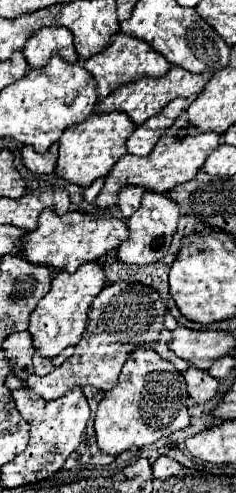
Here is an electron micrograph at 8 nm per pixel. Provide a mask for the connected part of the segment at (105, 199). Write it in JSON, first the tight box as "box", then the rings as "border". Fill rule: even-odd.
{"box":[96,112,220,208],"border":[[[184,112],[174,120],[172,128],[168,128],[168,132],[164,132],[164,136],[160,136],[160,140],[156,142],[156,146],[152,148],[152,152],[148,156],[138,158],[138,156],[126,154],[118,160],[118,164],[106,176],[106,184],[96,198],[96,204],[100,208],[114,206],[118,190],[124,188],[126,184],[136,184],[136,186],[142,186],[142,188],[152,190],[152,192],[168,192],[176,184],[192,180],[196,176],[196,172],[204,166],[206,158],[212,154],[212,150],[216,146],[220,146],[220,134],[196,130],[196,126],[190,124],[190,120]]]}

